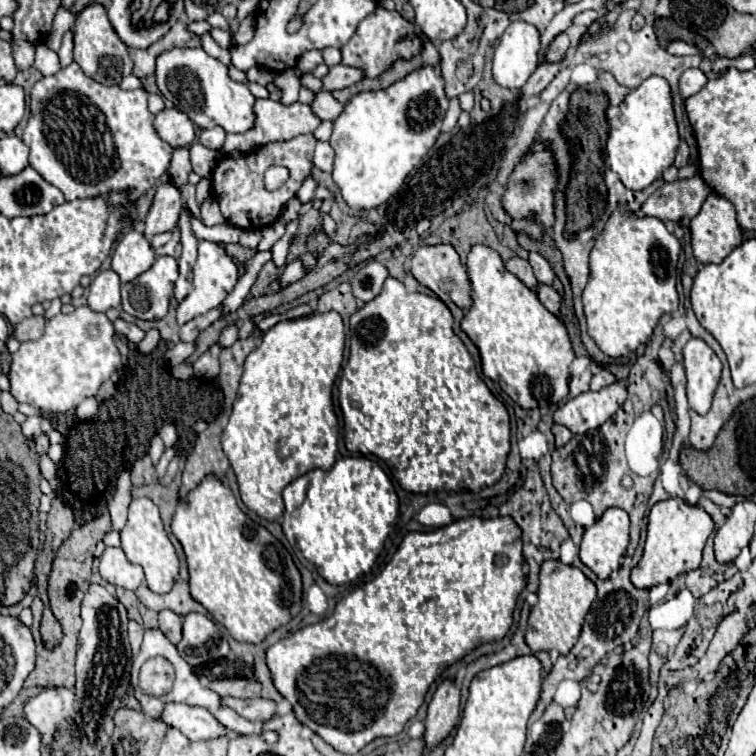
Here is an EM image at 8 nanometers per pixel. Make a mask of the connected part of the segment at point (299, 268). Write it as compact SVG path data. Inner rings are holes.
M296 258L296 260L288 262L282 270L282 286L288 286L288 284L292 284L292 282L304 278L304 276L306 276L304 262L302 262L302 258Z

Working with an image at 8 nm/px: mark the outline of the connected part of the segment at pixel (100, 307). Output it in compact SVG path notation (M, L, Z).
M104 270L94 276L88 292L88 306L94 312L120 308L120 278L114 270Z

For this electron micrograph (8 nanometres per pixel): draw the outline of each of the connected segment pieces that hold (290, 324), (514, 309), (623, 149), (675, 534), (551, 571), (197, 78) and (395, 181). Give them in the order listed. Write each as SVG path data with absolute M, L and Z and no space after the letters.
M334 310L278 322L262 336L260 346L248 354L234 412L222 434L222 448L236 472L242 502L258 516L276 520L284 512L282 490L286 484L310 468L330 468L334 464L338 452L338 418L332 408L332 386L341 370L343 356L344 324Z
M474 244L466 260L466 274L470 280L472 306L466 310L460 326L480 350L484 376L498 382L500 388L522 408L540 408L542 404L552 406L564 400L568 394L570 364L574 360L564 324L540 304L536 292L526 288L512 272L504 268L504 260L494 248L486 244Z
M650 76L638 88L628 92L624 102L620 104L618 118L610 120L606 164L620 176L626 188L644 190L656 178L660 178L668 166L672 166L678 144L680 136L674 120L670 86L660 76Z
M668 498L652 506L648 516L648 536L640 562L632 568L630 580L636 588L652 588L670 582L676 576L696 570L702 560L702 548L714 530L712 518L698 506L688 506L684 500Z
M546 560L540 566L540 588L538 588L538 604L530 610L528 628L526 628L526 644L532 652L558 650L566 654L578 640L582 620L590 610L590 604L596 596L596 586L588 580L582 570L562 564L560 560Z
M170 48L156 58L156 84L166 100L186 112L200 128L222 126L226 132L246 132L254 126L254 96L248 84L234 82L228 76L228 66L218 58L208 56L202 48Z
M420 66L384 90L360 92L352 96L344 104L342 114L334 120L330 136L330 146L336 152L332 178L340 188L344 200L352 208L376 208L382 202L386 202L390 196L394 196L400 190L408 172L434 146L446 110L448 110L448 98L444 94L444 78L436 66Z

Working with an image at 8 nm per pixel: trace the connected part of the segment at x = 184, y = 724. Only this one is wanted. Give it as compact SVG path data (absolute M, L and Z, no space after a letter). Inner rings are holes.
M168 702L164 704L158 720L168 726L176 726L190 740L208 740L228 732L206 708L200 706Z

